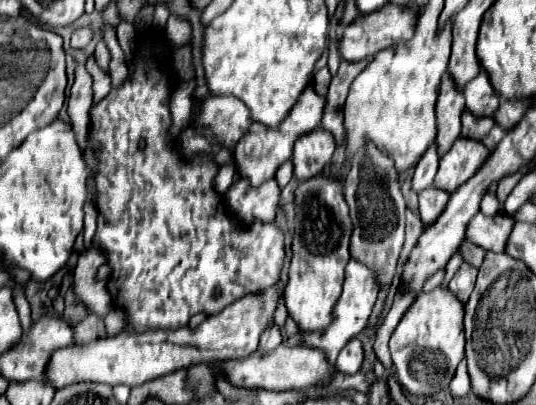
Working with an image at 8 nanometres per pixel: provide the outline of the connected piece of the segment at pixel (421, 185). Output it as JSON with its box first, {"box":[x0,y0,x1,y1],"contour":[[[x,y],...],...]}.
{"box":[412,144,440,192],"contour":[[[432,144],[428,148],[428,152],[424,152],[424,156],[420,158],[420,162],[416,164],[414,184],[412,184],[412,188],[416,192],[422,192],[422,190],[426,190],[426,188],[432,186],[434,176],[438,172],[438,160],[440,160],[440,156],[436,156],[436,144]]]}

